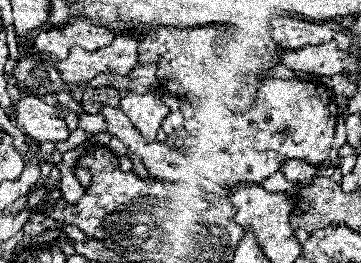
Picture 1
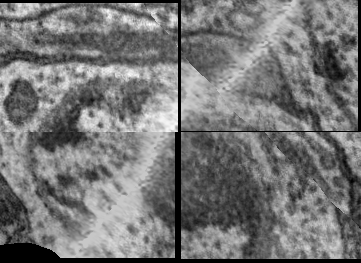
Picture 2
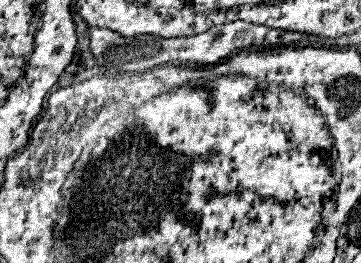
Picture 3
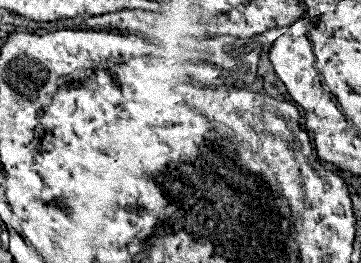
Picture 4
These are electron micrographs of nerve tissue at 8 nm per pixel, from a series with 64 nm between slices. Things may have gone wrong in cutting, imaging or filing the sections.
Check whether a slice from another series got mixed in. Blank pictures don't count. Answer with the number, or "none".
1

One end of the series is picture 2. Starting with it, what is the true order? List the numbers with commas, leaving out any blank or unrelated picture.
2, 3, 4

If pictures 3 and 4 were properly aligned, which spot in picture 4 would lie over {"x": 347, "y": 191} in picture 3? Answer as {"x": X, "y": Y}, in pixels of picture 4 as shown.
{"x": 1, "y": 190}

